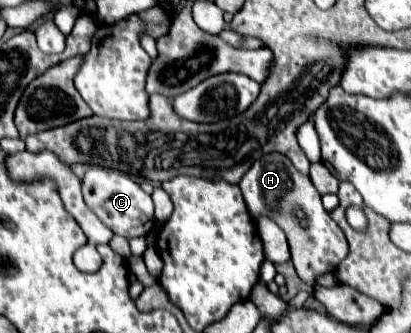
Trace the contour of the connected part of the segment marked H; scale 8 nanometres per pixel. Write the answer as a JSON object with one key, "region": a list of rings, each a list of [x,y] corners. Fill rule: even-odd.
{"region":[[[273,152],[255,160],[239,186],[253,220],[259,220],[259,216],[271,216],[271,220],[283,228],[291,248],[291,262],[297,270],[297,276],[305,284],[315,286],[317,276],[333,272],[347,256],[347,240],[341,228],[323,208],[321,194],[315,190],[309,176],[303,176],[299,170],[295,170],[287,156]]]}

